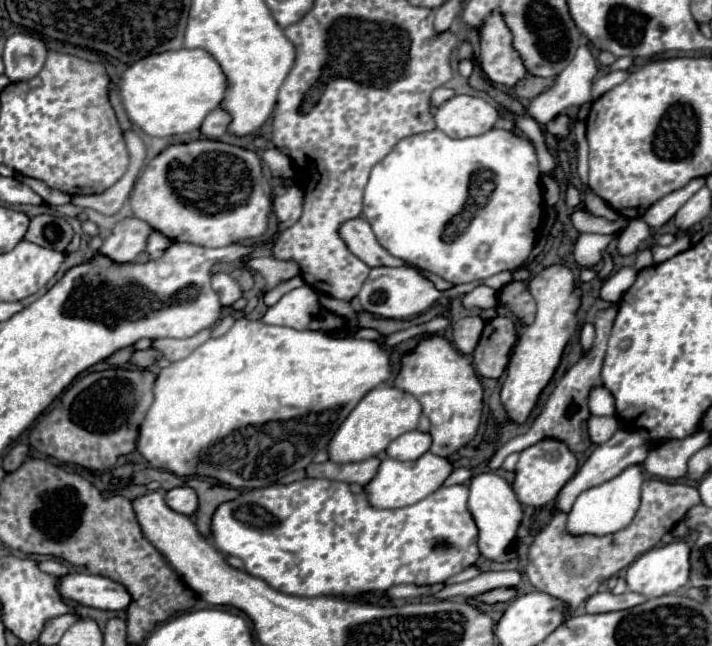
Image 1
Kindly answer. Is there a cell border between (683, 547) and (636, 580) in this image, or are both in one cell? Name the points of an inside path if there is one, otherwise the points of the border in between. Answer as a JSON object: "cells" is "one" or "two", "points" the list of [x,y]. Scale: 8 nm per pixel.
{"cells":"one","points":[[679,547]]}

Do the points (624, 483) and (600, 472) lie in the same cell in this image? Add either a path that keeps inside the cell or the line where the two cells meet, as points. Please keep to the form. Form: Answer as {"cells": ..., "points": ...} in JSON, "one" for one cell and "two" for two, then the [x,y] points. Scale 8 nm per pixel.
{"cells":"two","points":[[575,503],[575,500],[585,490],[590,490],[593,486],[599,486],[599,484],[608,482],[611,478],[621,474],[629,466],[642,464]]}

